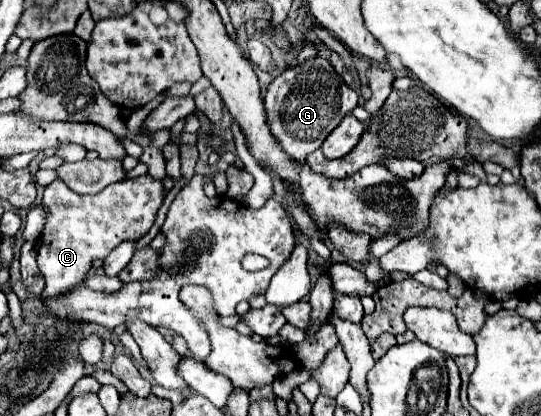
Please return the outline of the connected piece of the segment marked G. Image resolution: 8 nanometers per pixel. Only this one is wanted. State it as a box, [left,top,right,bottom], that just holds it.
[264,57,358,161]

